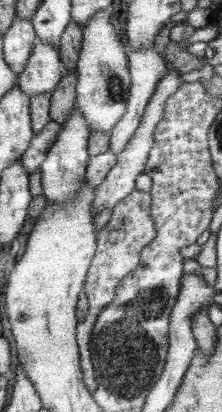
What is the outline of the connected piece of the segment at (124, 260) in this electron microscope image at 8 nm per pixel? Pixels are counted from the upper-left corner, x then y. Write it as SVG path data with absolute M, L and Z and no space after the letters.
M136 188L113 208L110 221L106 227L98 231L97 255L93 258L93 266L89 268L89 278L86 279L85 286L89 302L88 314L84 321L78 324L77 332L78 344L81 345L84 381L91 393L94 393L98 386L98 377L93 367L90 350L94 323L105 308L116 299L116 288L121 280L140 266L141 252L153 242L156 236L156 221L152 217L152 195L150 192L138 191Z

